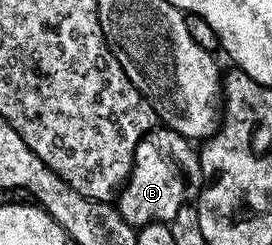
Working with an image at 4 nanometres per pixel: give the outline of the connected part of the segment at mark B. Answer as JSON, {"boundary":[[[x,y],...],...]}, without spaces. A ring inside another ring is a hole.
{"boundary":[[[157,126],[144,135],[132,159],[132,174],[118,193],[118,207],[122,218],[133,226],[153,222],[170,222],[186,202],[184,183],[188,176],[200,180],[200,158],[197,149],[174,130]]]}

